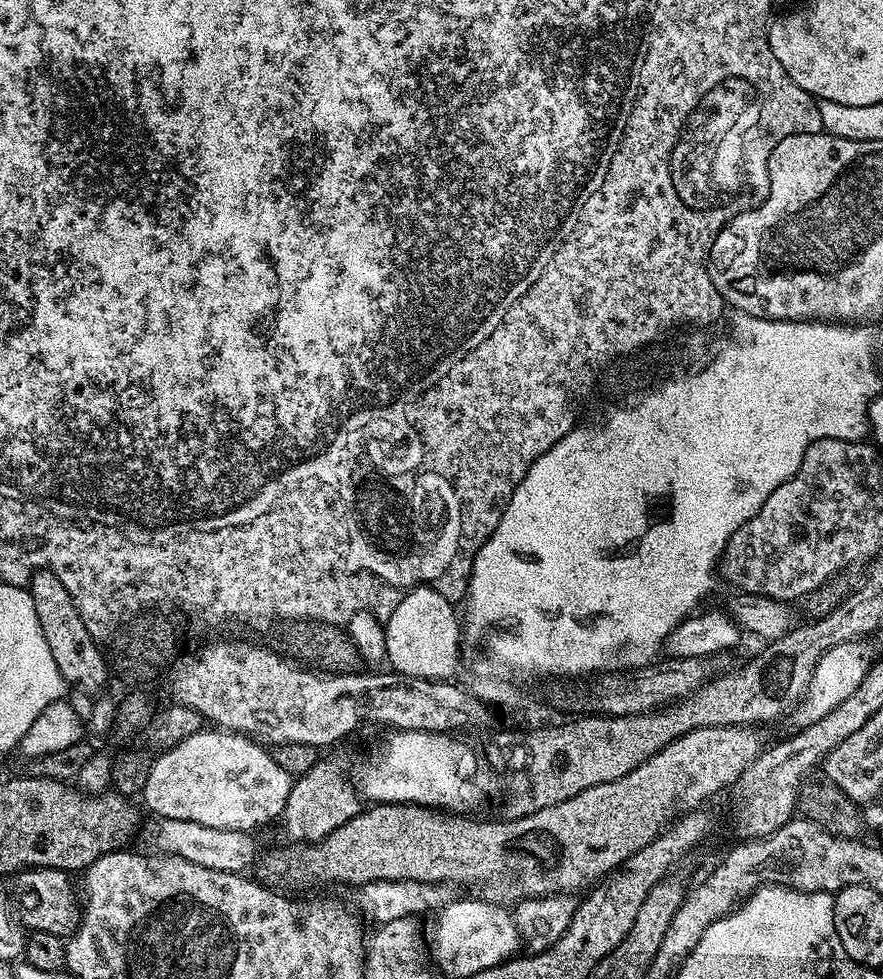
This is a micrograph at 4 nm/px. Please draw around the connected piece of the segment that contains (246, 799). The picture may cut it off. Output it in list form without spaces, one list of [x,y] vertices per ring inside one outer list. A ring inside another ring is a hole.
[[[203,730],[153,759],[142,800],[157,817],[251,833],[284,813],[293,779],[265,745],[235,732]]]

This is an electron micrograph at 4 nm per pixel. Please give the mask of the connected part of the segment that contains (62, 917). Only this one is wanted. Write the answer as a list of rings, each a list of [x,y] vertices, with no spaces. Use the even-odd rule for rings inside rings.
[[[25,868],[13,875],[11,877],[12,884],[7,885],[8,895],[10,897],[10,903],[14,909],[14,915],[21,928],[27,930],[28,932],[49,932],[55,936],[61,938],[67,937],[69,933],[75,929],[76,925],[80,923],[80,912],[78,911],[78,888],[72,885],[73,877],[69,873],[64,872],[61,868]]]

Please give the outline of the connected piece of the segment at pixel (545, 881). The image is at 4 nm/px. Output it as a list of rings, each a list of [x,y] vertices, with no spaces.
[[[743,724],[740,725],[716,725],[716,726],[706,726],[705,728],[700,729],[694,729],[690,730],[689,733],[684,733],[680,737],[676,738],[674,741],[670,741],[669,744],[661,749],[660,751],[654,753],[651,757],[649,757],[648,760],[642,761],[642,763],[637,766],[636,769],[630,770],[628,774],[626,774],[624,777],[618,778],[616,781],[606,781],[602,782],[600,785],[596,786],[590,786],[586,790],[582,790],[577,796],[571,796],[570,798],[566,798],[565,800],[559,800],[557,804],[554,806],[546,806],[542,810],[538,810],[537,813],[530,814],[528,817],[522,817],[518,818],[517,820],[506,820],[503,818],[495,818],[496,820],[482,820],[480,822],[476,820],[462,820],[466,818],[459,818],[457,815],[450,814],[450,815],[442,815],[444,817],[448,817],[445,819],[442,816],[435,816],[437,814],[431,807],[420,807],[416,804],[384,804],[384,803],[377,803],[375,806],[369,807],[370,810],[368,812],[367,810],[362,810],[358,813],[357,816],[354,818],[350,818],[350,822],[346,822],[342,826],[338,826],[338,830],[334,830],[332,833],[329,834],[326,838],[322,838],[317,842],[316,844],[310,844],[304,847],[300,846],[292,846],[292,849],[289,850],[289,852],[280,852],[277,854],[277,856],[268,856],[265,858],[264,861],[261,859],[259,861],[260,864],[260,876],[259,879],[263,881],[265,885],[268,884],[294,884],[296,886],[300,884],[352,884],[352,886],[359,886],[363,884],[368,883],[374,883],[376,880],[409,880],[410,882],[422,882],[422,883],[434,883],[434,884],[446,884],[449,886],[457,886],[456,884],[461,884],[462,887],[468,888],[471,886],[471,884],[476,884],[476,888],[481,897],[483,897],[484,900],[486,900],[488,903],[495,905],[495,906],[502,906],[502,904],[513,904],[513,906],[519,905],[521,901],[526,900],[538,900],[542,899],[545,896],[562,896],[565,894],[579,894],[578,892],[582,891],[583,888],[588,888],[593,885],[595,885],[597,882],[604,879],[605,876],[608,875],[608,873],[613,872],[614,869],[616,869],[622,862],[626,862],[626,858],[630,858],[630,854],[634,854],[638,850],[642,850],[642,846],[646,846],[652,839],[654,839],[656,836],[660,835],[662,829],[669,823],[670,817],[668,818],[668,815],[671,814],[671,812],[676,812],[674,814],[680,814],[683,813],[685,810],[696,810],[701,807],[700,804],[703,802],[703,800],[708,800],[711,798],[711,796],[716,796],[719,794],[720,791],[723,790],[723,788],[731,789],[733,785],[735,785],[736,781],[739,780],[742,773],[746,770],[748,764],[753,763],[757,756],[760,755],[762,751],[762,744],[760,744],[760,740],[758,737],[756,737],[757,729],[752,726],[745,726]]]

